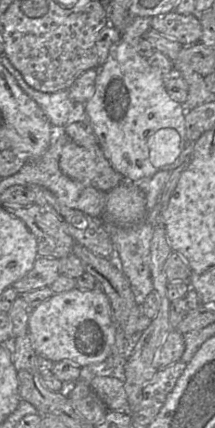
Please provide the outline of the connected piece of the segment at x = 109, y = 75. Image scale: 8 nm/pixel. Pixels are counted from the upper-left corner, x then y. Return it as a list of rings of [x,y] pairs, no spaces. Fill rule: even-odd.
[[[131,18],[130,23],[121,32],[120,40],[111,46],[106,62],[98,69],[94,95],[85,104],[104,156],[128,181],[150,177],[159,171],[172,171],[187,164],[192,153],[193,142],[186,136],[185,107],[169,97],[161,72],[138,53],[138,44],[150,28],[151,18]]]

